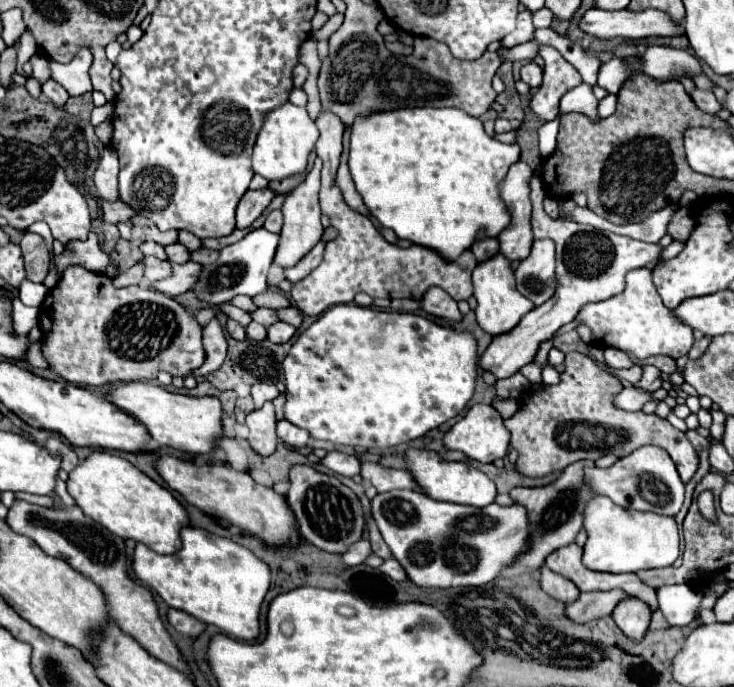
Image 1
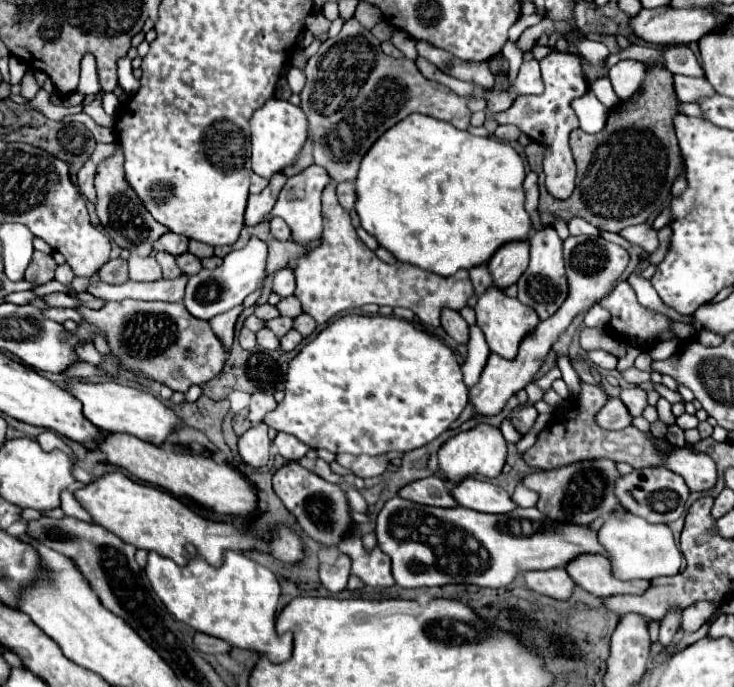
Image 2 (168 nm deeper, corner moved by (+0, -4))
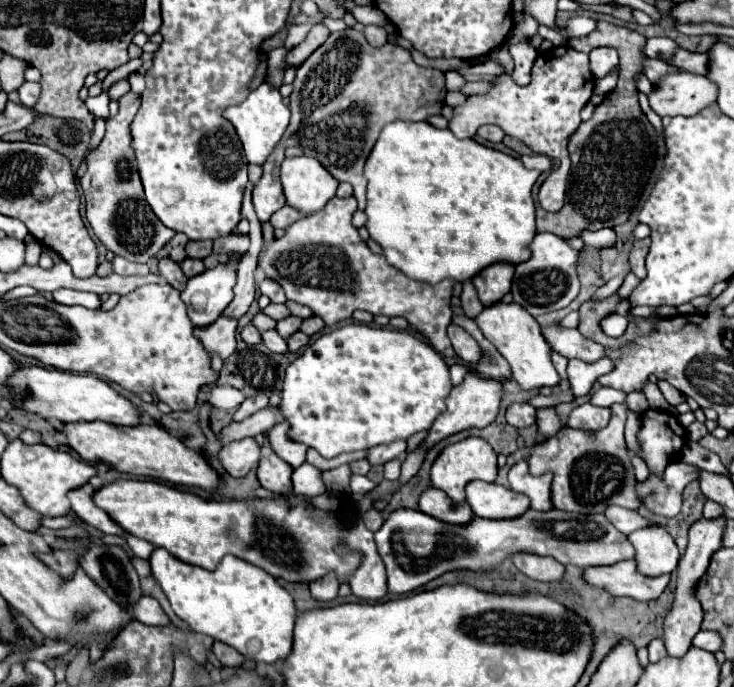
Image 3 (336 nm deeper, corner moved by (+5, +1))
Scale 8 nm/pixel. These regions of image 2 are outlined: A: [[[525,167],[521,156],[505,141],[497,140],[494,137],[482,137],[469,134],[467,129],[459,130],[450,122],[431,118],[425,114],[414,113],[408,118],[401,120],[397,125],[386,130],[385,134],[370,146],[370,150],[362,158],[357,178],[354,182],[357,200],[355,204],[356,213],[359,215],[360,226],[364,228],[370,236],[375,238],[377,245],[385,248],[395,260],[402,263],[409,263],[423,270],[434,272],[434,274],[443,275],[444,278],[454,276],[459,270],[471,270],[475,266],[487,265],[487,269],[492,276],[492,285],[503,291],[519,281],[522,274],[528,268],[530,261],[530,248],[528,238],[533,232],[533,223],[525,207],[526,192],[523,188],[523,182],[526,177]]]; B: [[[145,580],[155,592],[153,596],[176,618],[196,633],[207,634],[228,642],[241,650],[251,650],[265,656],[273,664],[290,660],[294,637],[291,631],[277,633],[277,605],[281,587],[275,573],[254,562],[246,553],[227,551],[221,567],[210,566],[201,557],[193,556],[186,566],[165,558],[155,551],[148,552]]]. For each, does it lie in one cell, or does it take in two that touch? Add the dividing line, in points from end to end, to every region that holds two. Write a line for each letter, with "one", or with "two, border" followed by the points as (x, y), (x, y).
A: two, border (527, 241), (513, 240), (504, 243), (488, 259), (486, 264)
B: one

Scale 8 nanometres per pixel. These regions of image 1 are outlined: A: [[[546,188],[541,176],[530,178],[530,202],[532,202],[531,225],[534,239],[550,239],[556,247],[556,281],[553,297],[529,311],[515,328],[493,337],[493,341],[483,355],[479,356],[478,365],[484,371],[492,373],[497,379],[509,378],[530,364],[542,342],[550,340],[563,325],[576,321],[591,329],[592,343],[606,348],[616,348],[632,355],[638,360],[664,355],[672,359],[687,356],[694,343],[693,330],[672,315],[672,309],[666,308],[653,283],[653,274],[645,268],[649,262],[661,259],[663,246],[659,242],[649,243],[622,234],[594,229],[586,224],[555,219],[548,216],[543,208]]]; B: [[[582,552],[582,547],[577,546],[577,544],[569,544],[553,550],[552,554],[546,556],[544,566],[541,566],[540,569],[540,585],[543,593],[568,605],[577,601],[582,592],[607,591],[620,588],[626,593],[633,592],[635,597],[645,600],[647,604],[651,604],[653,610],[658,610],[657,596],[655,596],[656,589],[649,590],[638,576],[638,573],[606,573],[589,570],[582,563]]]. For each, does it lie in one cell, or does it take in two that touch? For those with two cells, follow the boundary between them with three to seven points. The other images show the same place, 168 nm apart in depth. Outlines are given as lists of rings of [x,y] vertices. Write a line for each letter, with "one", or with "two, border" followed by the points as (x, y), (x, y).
A: two, border (644, 268), (631, 269), (625, 275), (625, 285), (619, 293), (585, 303), (575, 320)
B: two, border (544, 566), (546, 565), (570, 579), (581, 592)

